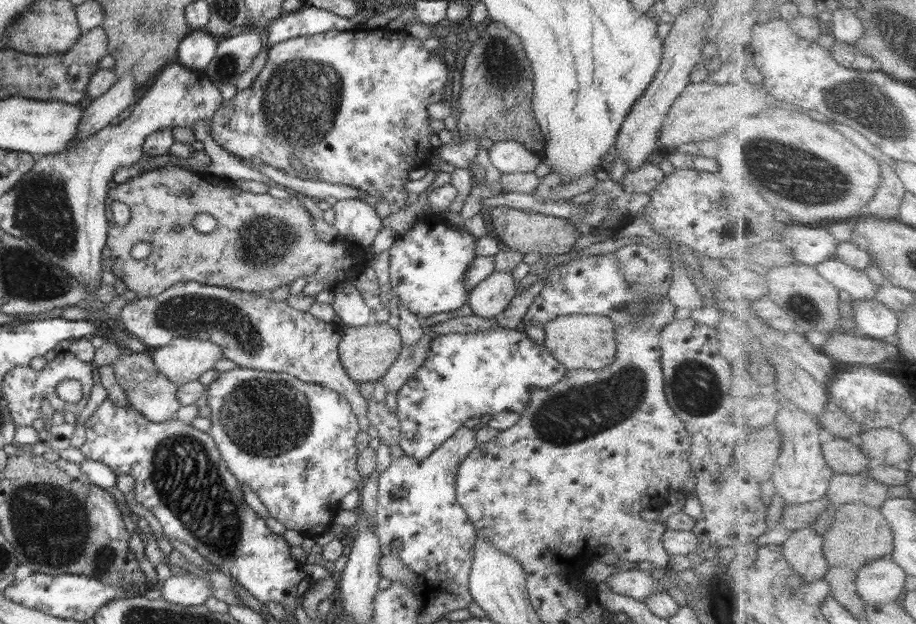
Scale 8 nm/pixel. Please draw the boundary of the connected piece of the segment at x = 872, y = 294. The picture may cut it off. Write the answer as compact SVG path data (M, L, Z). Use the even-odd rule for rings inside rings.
M838 258L821 262L816 267L822 276L831 280L840 290L849 292L853 300L876 299L881 287L864 270Z

